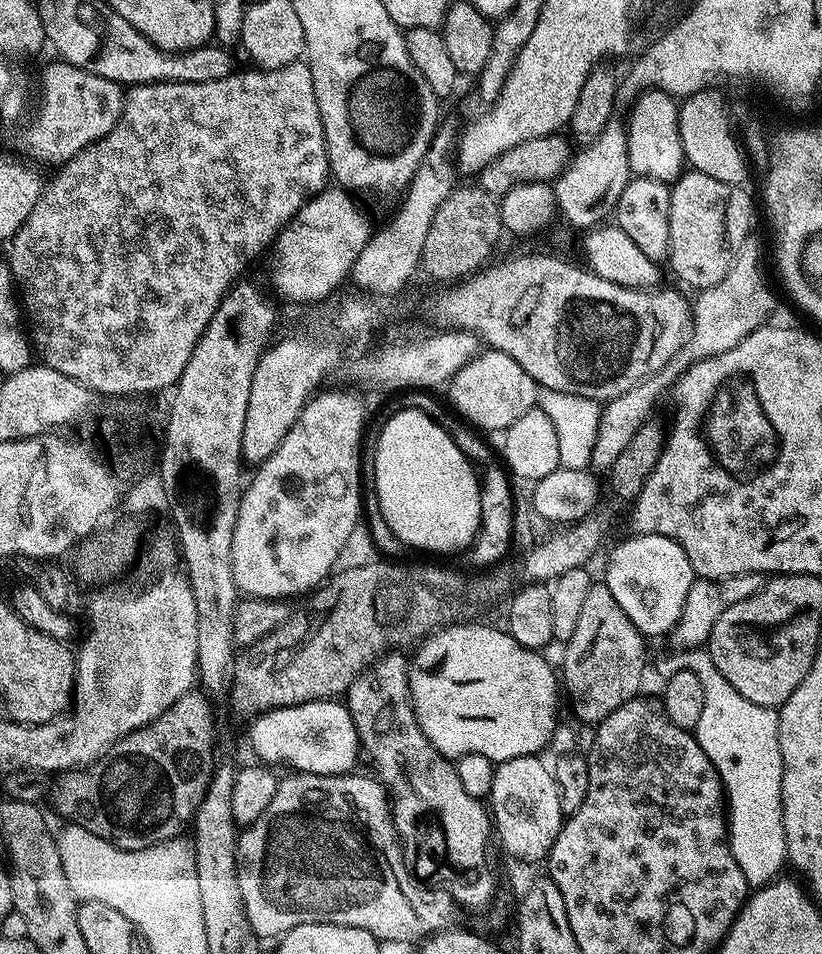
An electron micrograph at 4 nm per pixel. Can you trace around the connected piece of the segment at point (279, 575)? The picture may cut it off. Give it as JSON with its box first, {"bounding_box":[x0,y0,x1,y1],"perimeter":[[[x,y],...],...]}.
{"bounding_box":[232,388,366,600],"perimeter":[[[336,388],[333,392],[324,391],[317,391],[313,395],[308,405],[302,410],[302,414],[298,414],[294,426],[290,426],[286,438],[282,438],[278,450],[274,450],[274,454],[270,454],[270,458],[266,458],[264,463],[255,469],[256,477],[249,484],[247,481],[246,487],[243,489],[232,538],[232,569],[234,570],[234,582],[237,589],[245,597],[257,596],[258,598],[270,598],[271,600],[288,600],[302,592],[308,594],[319,588],[329,576],[333,575],[334,569],[337,567],[335,564],[336,559],[340,556],[340,551],[347,546],[348,539],[351,538],[352,531],[356,528],[356,523],[361,523],[360,460],[362,446],[360,446],[360,439],[363,441],[366,436],[364,400],[358,393],[347,392],[344,388]]]}

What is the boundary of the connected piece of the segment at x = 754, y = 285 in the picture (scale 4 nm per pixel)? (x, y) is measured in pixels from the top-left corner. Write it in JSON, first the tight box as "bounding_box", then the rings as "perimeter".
{"bounding_box":[591,247,772,470],"perimeter":[[[741,247],[733,258],[732,265],[725,276],[716,285],[699,289],[697,300],[690,304],[690,331],[679,350],[666,362],[666,366],[648,373],[618,398],[607,401],[601,407],[598,422],[598,436],[592,450],[591,467],[608,470],[614,466],[622,450],[626,449],[631,438],[645,421],[653,414],[652,406],[665,390],[671,389],[684,375],[685,370],[697,360],[708,356],[717,356],[742,342],[755,328],[761,327],[772,312],[772,292],[764,281],[764,272],[760,269],[760,252],[756,248]]]}

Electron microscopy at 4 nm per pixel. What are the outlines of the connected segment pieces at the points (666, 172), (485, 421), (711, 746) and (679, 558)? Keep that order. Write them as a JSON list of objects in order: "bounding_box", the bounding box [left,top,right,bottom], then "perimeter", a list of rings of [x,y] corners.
[{"bounding_box":[626,90,686,182],"perimeter":[[[647,90],[636,97],[630,111],[632,113],[626,116],[626,129],[628,157],[633,173],[665,182],[676,180],[686,168],[682,138],[678,130],[680,110],[677,101],[666,92]]]},{"bounding_box":[446,350,537,433],"perimeter":[[[495,350],[477,352],[476,357],[466,362],[466,366],[462,366],[446,385],[449,402],[465,416],[461,417],[469,425],[496,433],[518,422],[522,414],[537,407],[537,391],[534,378],[530,378],[530,374],[526,374],[526,370],[522,370],[522,366],[518,366],[510,354]]]},{"bounding_box":[671,647,788,889],"perimeter":[[[703,647],[690,648],[676,654],[676,657],[672,660],[671,667],[673,669],[686,668],[694,674],[698,674],[698,678],[702,681],[702,695],[705,696],[706,699],[702,701],[702,718],[698,718],[698,726],[696,727],[694,735],[702,746],[702,750],[706,750],[706,758],[710,758],[710,762],[720,775],[720,784],[724,788],[726,823],[728,826],[728,848],[734,854],[734,862],[738,862],[738,870],[742,870],[742,878],[746,878],[749,889],[765,888],[767,884],[771,884],[773,880],[781,875],[780,867],[785,867],[788,854],[786,850],[786,836],[784,834],[784,827],[782,826],[782,774],[784,773],[784,763],[782,762],[782,750],[778,746],[777,709],[758,706],[754,702],[750,702],[750,698],[742,698],[742,694],[738,694],[738,690],[734,690],[734,686],[730,686],[730,682],[726,682],[726,678],[722,678],[722,670],[718,670],[718,666],[714,666],[714,658],[710,658],[710,654]]]},{"bounding_box":[603,534,698,637],"perimeter":[[[632,534],[627,538],[609,554],[603,583],[644,637],[667,637],[678,618],[682,618],[686,594],[690,594],[690,586],[698,579],[696,572],[690,566],[690,558],[686,558],[686,550],[670,538],[658,534]]]}]

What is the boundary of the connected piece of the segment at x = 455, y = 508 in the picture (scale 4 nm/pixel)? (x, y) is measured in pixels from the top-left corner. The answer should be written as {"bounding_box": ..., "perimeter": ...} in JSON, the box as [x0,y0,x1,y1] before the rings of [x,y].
{"bounding_box":[371,408,482,553],"perimeter":[[[403,408],[399,412],[393,412],[389,415],[388,420],[382,426],[380,436],[374,442],[371,449],[374,460],[374,486],[378,494],[378,506],[382,506],[382,515],[386,518],[386,523],[390,526],[390,530],[394,530],[394,534],[399,538],[401,545],[412,548],[421,548],[424,552],[456,552],[463,553],[464,549],[472,545],[472,540],[478,534],[480,529],[480,515],[482,514],[482,502],[480,501],[480,482],[481,477],[476,476],[473,461],[464,456],[462,450],[455,444],[451,431],[447,427],[443,428],[436,416],[431,412],[424,412],[418,408]]]}

